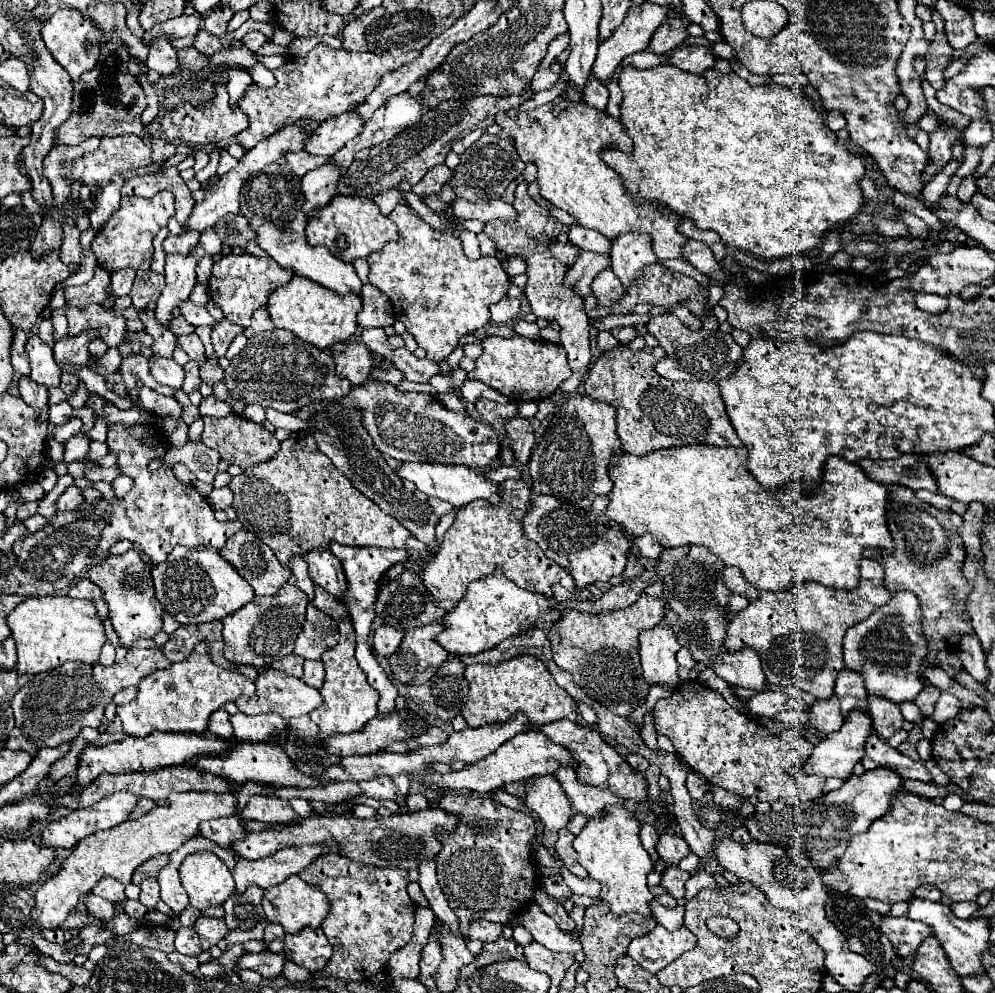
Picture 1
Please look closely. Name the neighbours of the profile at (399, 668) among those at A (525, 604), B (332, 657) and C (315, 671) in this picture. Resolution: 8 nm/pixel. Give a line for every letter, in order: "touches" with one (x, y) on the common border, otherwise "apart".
A: touches (440, 643)
B: apart
C: apart

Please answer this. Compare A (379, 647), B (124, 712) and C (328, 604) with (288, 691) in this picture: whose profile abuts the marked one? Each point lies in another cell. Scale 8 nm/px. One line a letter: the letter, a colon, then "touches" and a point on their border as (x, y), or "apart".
A: apart
B: touches (250, 696)
C: apart

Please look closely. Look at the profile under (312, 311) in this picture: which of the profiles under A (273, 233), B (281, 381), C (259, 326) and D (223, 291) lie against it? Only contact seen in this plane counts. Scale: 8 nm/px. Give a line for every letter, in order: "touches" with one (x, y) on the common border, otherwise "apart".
A: touches (324, 286)
B: touches (301, 339)
C: touches (270, 317)
D: touches (278, 287)

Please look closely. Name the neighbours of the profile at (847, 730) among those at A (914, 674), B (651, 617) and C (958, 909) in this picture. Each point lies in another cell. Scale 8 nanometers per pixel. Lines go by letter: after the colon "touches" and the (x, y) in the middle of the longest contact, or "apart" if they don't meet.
A: apart
B: apart
C: apart

